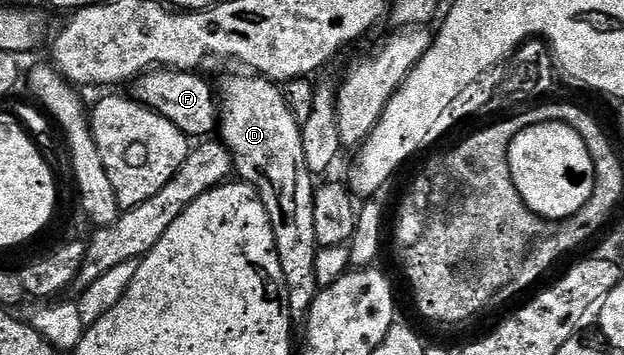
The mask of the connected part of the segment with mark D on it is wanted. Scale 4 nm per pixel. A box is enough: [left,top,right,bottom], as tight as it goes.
[218,74,322,324]

